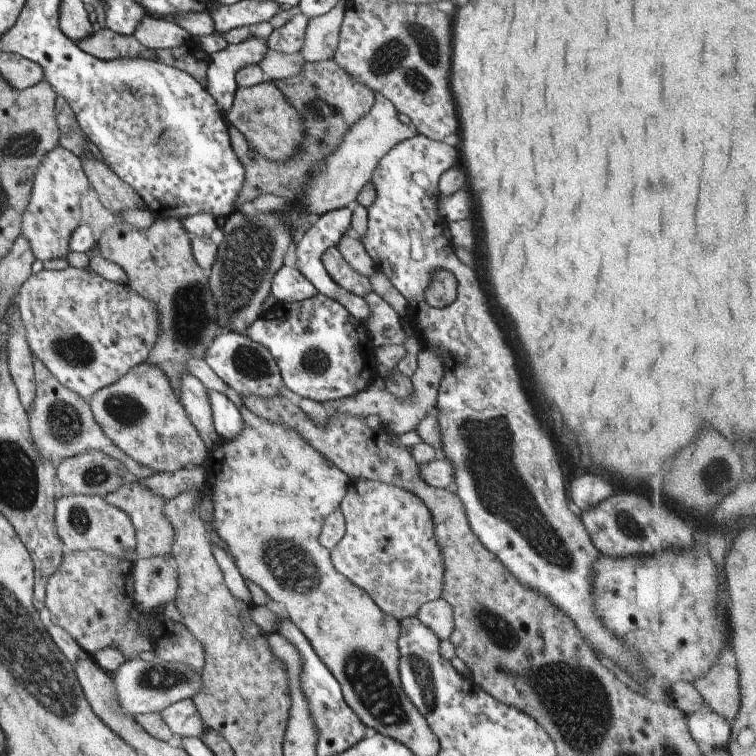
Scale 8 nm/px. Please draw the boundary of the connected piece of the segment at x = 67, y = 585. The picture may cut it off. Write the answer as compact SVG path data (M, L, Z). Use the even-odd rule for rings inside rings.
M102 550L65 552L60 568L48 579L45 606L52 622L66 630L87 656L114 646L129 661L142 651L153 650L151 641L140 634L137 620L130 614L136 606L133 566L134 562L106 556Z

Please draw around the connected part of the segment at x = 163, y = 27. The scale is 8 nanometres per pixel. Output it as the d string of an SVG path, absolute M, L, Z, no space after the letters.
M150 15L141 16L133 35L142 46L152 50L176 48L191 38L191 34L175 22L166 22Z

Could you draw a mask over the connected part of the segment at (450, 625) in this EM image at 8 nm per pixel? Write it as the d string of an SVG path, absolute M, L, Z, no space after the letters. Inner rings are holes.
M442 598L422 604L416 617L424 626L428 626L440 638L440 641L449 640L454 632L454 610Z

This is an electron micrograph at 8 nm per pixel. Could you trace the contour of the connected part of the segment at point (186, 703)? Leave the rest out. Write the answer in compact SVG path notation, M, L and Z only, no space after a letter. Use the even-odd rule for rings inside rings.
M191 698L174 702L159 713L173 734L182 737L198 737L203 740L208 727L202 721L197 706Z

